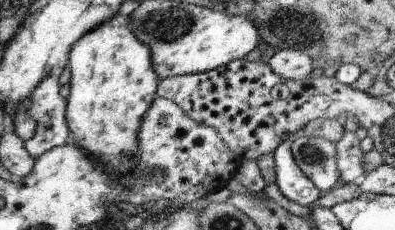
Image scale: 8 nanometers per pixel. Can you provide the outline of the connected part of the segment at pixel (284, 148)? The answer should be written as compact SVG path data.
M296 135L284 141L274 151L275 183L288 200L311 208L317 204L323 191L313 183L294 160L293 151L291 150L291 142L294 140L294 136Z

